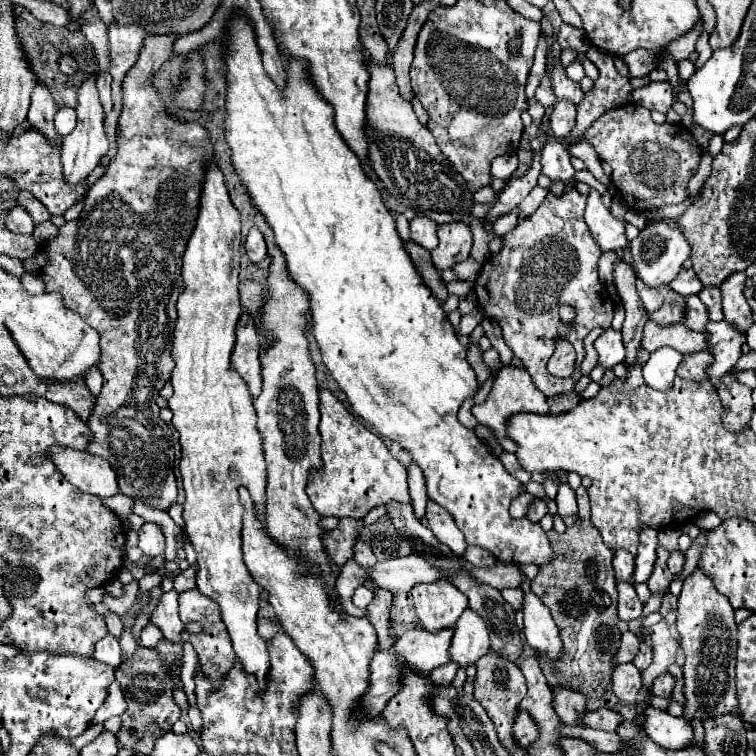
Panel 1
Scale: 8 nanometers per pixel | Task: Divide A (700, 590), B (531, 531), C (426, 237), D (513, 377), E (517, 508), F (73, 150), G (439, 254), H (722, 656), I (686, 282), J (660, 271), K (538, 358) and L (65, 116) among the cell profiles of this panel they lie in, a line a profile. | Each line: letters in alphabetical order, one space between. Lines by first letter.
A H
B
C
D
E
F
G
I
J
K
L

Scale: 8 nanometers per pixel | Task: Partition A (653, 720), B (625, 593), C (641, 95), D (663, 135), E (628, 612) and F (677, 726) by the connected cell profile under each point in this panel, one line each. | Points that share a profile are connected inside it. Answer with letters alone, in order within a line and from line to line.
A F
B E
C
D

